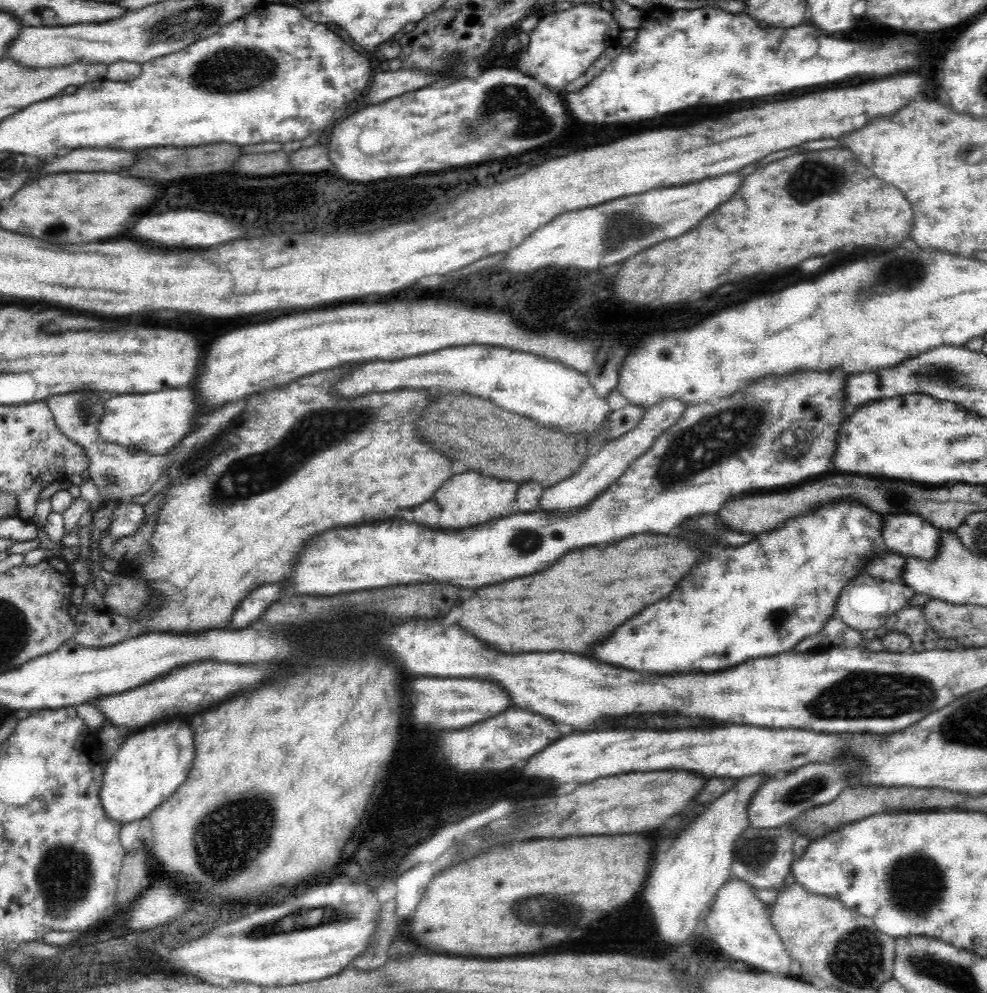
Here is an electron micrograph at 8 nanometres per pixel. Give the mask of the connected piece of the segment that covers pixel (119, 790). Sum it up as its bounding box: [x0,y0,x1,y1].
[99,720,194,826]

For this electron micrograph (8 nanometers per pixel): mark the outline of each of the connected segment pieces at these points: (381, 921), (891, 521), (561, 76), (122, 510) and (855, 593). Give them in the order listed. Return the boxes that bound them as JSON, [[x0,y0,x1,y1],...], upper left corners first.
[[348,898,396,970],[882,513,938,560],[516,3,620,88],[110,500,145,539],[835,572,914,631]]

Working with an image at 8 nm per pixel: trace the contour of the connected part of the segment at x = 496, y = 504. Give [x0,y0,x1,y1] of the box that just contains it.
[432,470,520,530]

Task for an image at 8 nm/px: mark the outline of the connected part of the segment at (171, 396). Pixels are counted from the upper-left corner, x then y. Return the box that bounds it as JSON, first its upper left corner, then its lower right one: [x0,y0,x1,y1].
[98,388,202,456]

